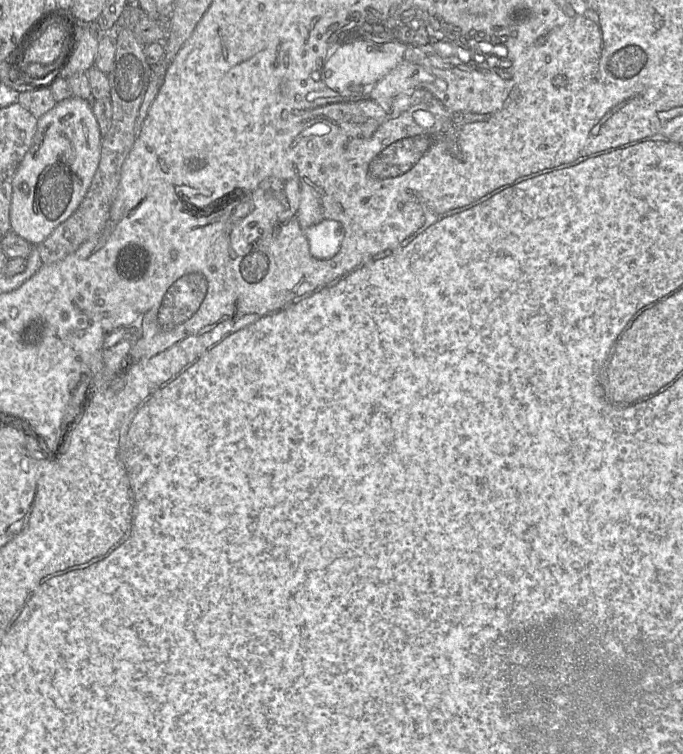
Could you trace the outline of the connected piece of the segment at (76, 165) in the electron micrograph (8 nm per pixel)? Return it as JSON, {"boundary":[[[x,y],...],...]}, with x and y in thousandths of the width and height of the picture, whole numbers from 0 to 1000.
{"boundary":[[[105,127],[57,155],[47,191],[15,237],[16,305],[48,325],[63,321],[111,280],[141,229],[149,180],[133,135]]]}

